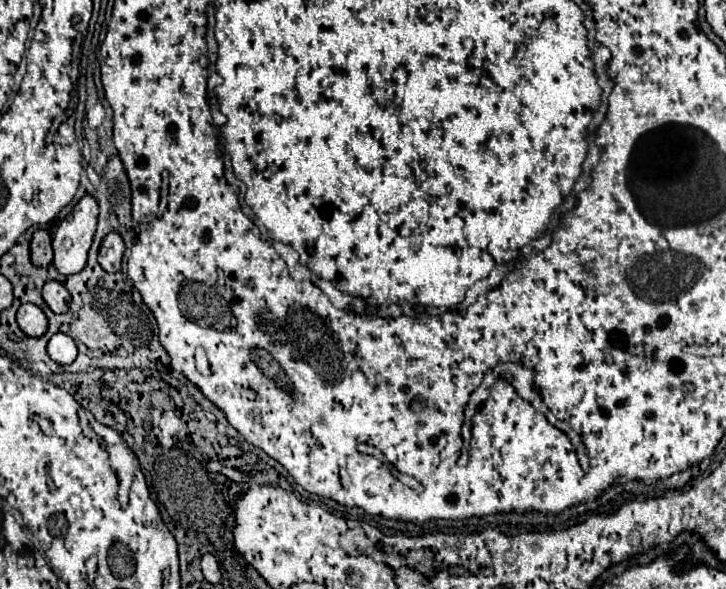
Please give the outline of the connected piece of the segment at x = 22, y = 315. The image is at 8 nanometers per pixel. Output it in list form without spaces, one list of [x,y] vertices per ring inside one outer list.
[[[25,303],[17,309],[17,325],[29,337],[41,337],[47,331],[47,317],[37,305]]]

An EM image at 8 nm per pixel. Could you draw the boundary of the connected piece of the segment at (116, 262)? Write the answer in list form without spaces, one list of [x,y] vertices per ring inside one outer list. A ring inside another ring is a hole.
[[[107,233],[107,237],[101,241],[101,249],[99,249],[99,265],[107,271],[107,273],[117,273],[121,269],[121,259],[123,259],[123,239],[119,233]]]

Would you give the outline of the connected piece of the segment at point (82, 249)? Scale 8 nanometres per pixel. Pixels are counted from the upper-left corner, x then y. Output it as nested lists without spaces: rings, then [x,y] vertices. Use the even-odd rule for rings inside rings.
[[[85,195],[69,213],[53,235],[53,265],[63,275],[75,275],[87,265],[87,251],[97,229],[99,203],[93,195]]]

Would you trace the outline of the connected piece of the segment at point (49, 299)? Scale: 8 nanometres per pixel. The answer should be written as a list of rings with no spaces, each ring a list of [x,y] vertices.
[[[57,281],[45,283],[45,287],[43,287],[43,299],[45,299],[45,303],[49,305],[49,309],[51,309],[53,313],[65,313],[65,311],[69,311],[71,295],[69,295],[69,291],[67,291],[61,283],[57,283]]]

